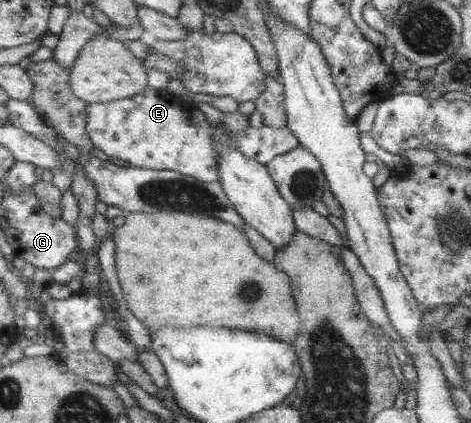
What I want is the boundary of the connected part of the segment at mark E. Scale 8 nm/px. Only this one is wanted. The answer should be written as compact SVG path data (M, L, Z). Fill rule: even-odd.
M148 89L129 98L111 102L88 103L88 135L93 145L108 157L116 157L127 161L129 166L143 167L153 170L176 170L205 182L220 180L220 154L216 142L213 142L214 130L205 118L205 114L197 109L195 103L183 101L181 96L165 89Z

